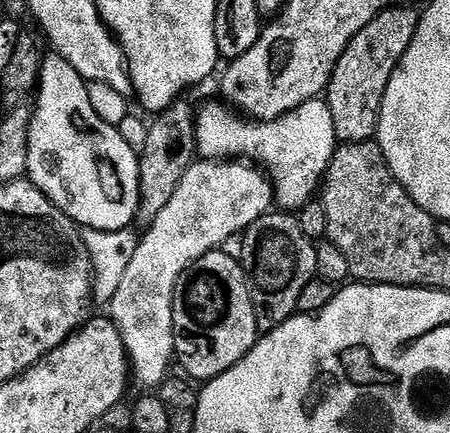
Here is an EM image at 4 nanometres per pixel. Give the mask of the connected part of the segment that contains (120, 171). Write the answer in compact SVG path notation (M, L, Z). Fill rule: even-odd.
M47 55L43 59L43 69L39 72L39 80L37 82L37 98L39 102L34 102L33 116L31 119L31 146L29 147L29 167L27 168L27 177L31 184L35 185L39 190L47 196L55 205L64 210L82 228L89 228L100 233L119 232L122 229L130 228L134 221L138 218L140 205L140 156L134 151L132 145L121 135L120 130L105 123L95 113L92 105L90 105L90 91L88 82L61 56Z

